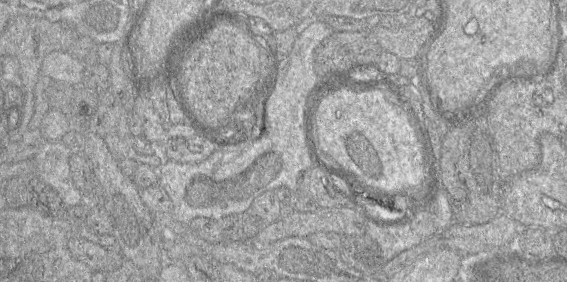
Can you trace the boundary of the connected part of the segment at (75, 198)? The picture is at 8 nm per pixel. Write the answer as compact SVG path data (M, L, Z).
M45 141L32 159L35 176L55 189L66 205L76 206L82 202L82 193L75 186L70 172L72 153L61 141Z

